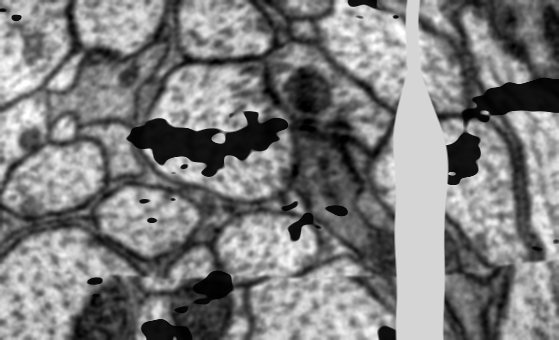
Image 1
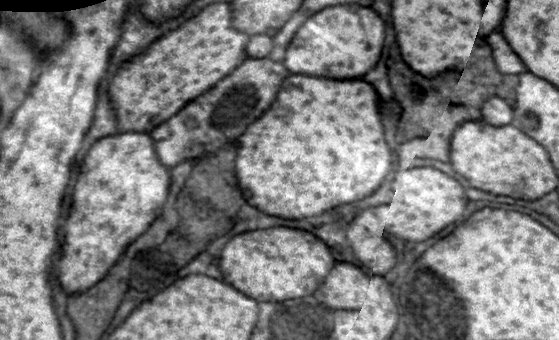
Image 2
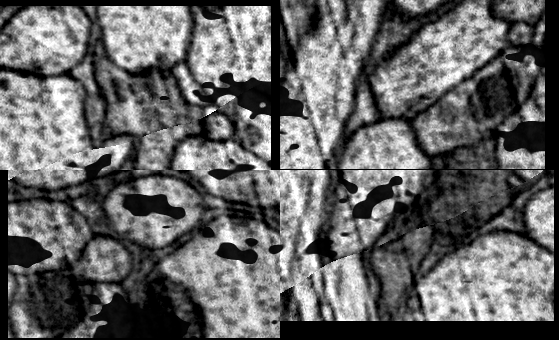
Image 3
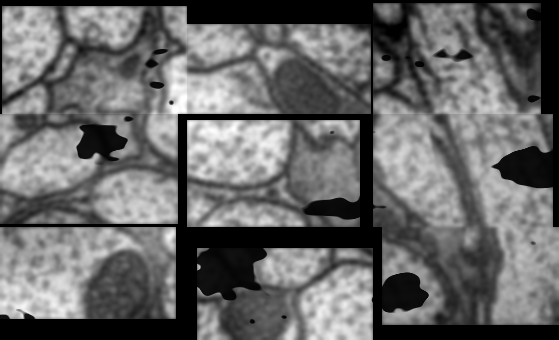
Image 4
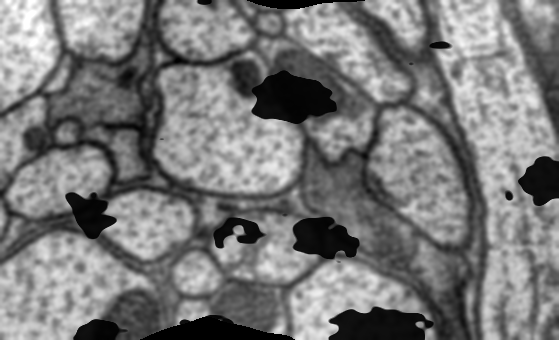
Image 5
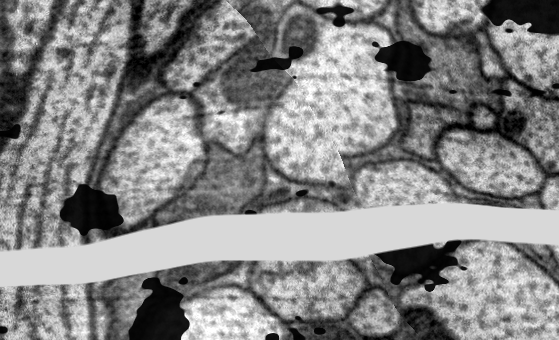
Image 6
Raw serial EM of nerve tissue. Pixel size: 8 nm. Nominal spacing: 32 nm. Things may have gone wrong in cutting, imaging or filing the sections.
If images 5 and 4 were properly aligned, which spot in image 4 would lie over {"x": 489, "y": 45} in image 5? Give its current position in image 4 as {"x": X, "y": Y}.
{"x": 471, "y": 64}

